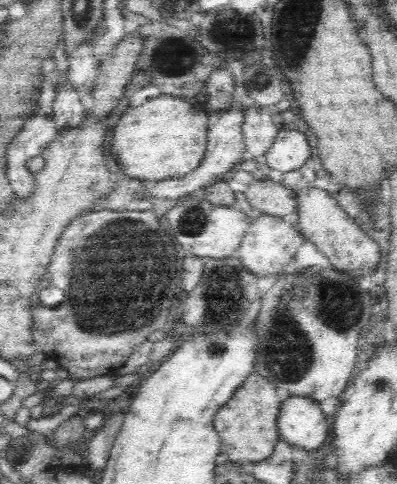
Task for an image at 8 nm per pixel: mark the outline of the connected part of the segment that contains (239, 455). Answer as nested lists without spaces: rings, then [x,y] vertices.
[[[256,372],[248,376],[232,395],[232,400],[220,408],[214,416],[214,428],[222,442],[220,452],[232,462],[248,462],[248,466],[266,460],[278,440],[276,418],[283,400],[277,395],[275,384],[265,380]]]

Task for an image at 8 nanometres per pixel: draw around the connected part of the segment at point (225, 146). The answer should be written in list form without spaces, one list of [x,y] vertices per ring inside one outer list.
[[[232,100],[232,105],[222,113],[216,113],[208,124],[207,147],[202,162],[196,170],[189,172],[182,178],[172,178],[162,181],[148,181],[144,183],[145,194],[148,198],[166,198],[168,200],[180,200],[190,194],[200,194],[203,189],[211,184],[222,181],[222,178],[234,171],[243,161],[242,153],[245,152],[243,139],[244,107]]]

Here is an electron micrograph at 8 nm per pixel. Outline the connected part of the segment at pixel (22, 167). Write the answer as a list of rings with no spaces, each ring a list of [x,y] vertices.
[[[39,104],[37,110],[26,118],[26,124],[24,124],[22,130],[14,136],[14,140],[10,142],[10,146],[8,146],[6,152],[6,172],[13,190],[14,198],[24,200],[24,198],[32,196],[32,192],[36,190],[34,173],[28,171],[26,162],[28,162],[30,158],[42,156],[44,148],[52,142],[52,138],[56,138],[56,134],[57,130],[55,129],[55,122],[44,113],[44,110],[42,110]]]

